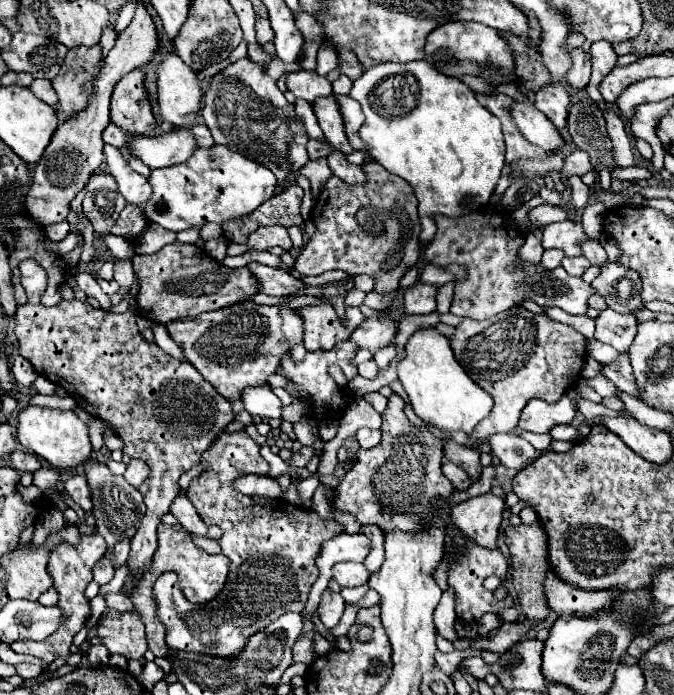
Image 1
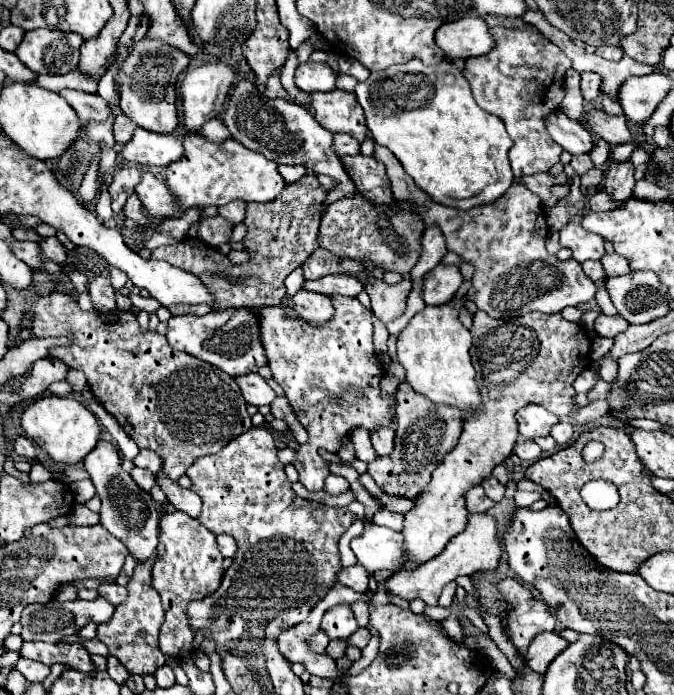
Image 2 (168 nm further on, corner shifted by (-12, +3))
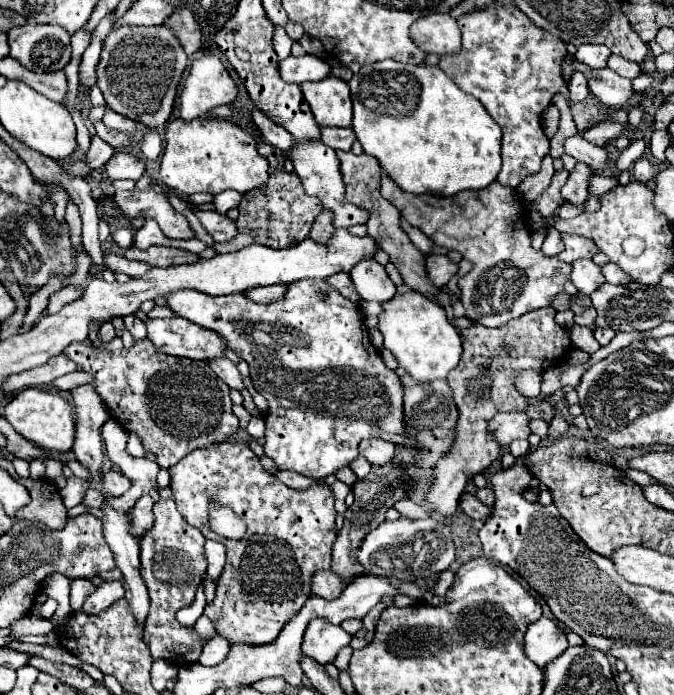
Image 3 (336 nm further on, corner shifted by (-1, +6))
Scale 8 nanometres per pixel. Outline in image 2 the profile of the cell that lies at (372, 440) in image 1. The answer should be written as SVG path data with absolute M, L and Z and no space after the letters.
M390 427L372 431L372 445L374 445L378 457L390 455L394 451L394 431Z

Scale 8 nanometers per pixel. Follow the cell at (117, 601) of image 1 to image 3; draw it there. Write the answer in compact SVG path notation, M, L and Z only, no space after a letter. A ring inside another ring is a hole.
M71 580L71 610L77 612L83 606L83 600L93 594L97 586L91 580ZM75 606L75 608L73 608Z

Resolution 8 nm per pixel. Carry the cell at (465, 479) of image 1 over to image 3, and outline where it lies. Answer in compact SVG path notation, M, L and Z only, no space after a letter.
M465 492L465 494L461 496L459 508L461 508L467 516L471 516L471 518L475 518L475 520L485 520L485 518L491 516L491 508L485 506L485 504L481 504L481 502L477 500L477 496L475 496L475 494L469 494L469 492Z

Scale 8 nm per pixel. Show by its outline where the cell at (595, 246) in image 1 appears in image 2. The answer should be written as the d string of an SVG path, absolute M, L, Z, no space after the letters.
M612 253L612 255L606 255L604 259L600 259L600 263L604 265L604 271L608 277L616 277L616 275L628 275L632 269L628 265L628 261L624 261L624 257Z

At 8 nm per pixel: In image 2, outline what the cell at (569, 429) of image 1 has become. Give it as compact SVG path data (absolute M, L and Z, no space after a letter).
M556 423L552 429L550 429L550 435L556 439L558 445L566 445L572 441L572 435L574 435L574 429L570 423Z

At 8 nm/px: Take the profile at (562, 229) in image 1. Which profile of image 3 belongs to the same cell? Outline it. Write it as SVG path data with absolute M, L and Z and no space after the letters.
M561 234L561 240L565 244L565 250L559 254L559 258L567 264L581 258L593 258L593 254L597 252L597 246L591 238L577 236L577 234Z

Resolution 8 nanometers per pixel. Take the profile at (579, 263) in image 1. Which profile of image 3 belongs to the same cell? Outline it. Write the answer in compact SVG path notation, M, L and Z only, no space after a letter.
M577 260L577 262L573 262L571 282L575 284L575 288L581 294L589 296L605 282L605 278L601 274L601 268L597 264L593 264L593 260Z

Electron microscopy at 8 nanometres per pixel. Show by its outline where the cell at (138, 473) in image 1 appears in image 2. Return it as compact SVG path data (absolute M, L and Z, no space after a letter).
M134 467L134 469L130 471L130 475L132 475L132 479L136 481L136 485L138 485L142 491L150 491L150 489L156 485L156 481L152 481L154 473L150 473L148 469L140 469L140 467Z

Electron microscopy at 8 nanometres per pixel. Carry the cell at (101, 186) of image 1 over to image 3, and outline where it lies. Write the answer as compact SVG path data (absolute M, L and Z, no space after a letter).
M125 152L115 154L107 164L105 164L105 176L113 182L113 180L121 180L121 178L131 178L131 180L139 180L145 172L145 164Z

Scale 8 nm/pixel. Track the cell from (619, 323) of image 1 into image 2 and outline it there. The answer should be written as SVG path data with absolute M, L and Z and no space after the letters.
M598 315L594 329L600 337L616 337L620 331L624 331L628 327L628 323L622 317L606 317L606 315Z

